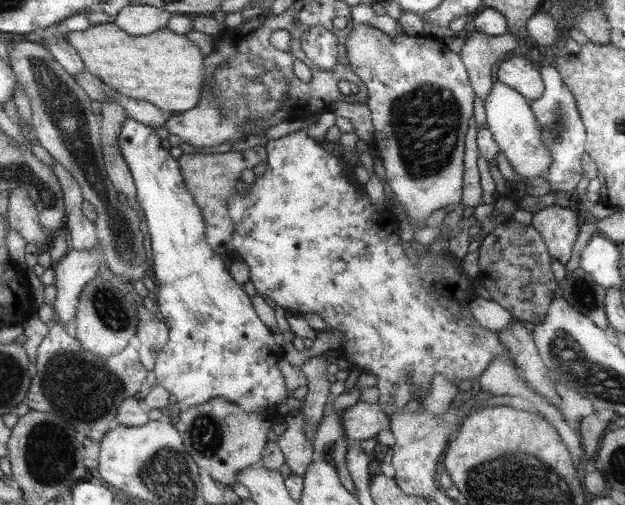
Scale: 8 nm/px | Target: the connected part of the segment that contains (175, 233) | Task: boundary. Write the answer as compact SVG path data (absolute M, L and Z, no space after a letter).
M124 117L121 127L118 131L118 151L122 160L126 163L126 167L130 170L133 184L136 187L136 200L142 208L142 214L146 219L146 228L148 228L148 238L150 238L151 250L152 250L152 266L154 277L157 284L156 296L158 306L154 309L160 312L164 322L168 324L168 338L167 343L162 347L162 350L157 354L155 358L154 368L151 370L154 372L155 382L162 388L165 388L172 396L176 397L177 403L180 408L190 408L196 406L196 404L205 403L208 399L213 399L215 396L224 397L226 400L234 401L240 408L244 409L244 412L270 412L270 406L276 406L278 402L282 402L284 398L288 397L286 390L284 390L283 377L280 376L278 368L274 366L276 360L283 356L280 346L278 352L276 352L276 344L274 344L274 336L268 332L268 328L256 318L254 310L252 310L252 302L250 298L242 292L242 288L228 276L222 260L218 254L214 254L214 250L210 244L207 243L205 231L205 220L202 220L202 212L198 210L198 205L194 204L193 196L191 192L182 184L181 170L178 170L178 164L176 160L170 158L170 154L160 146L160 138L154 133L154 129L149 125L142 124L140 121L134 120L132 117Z

